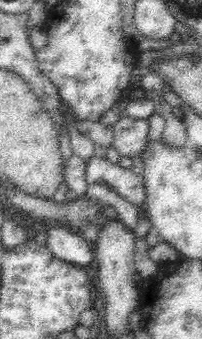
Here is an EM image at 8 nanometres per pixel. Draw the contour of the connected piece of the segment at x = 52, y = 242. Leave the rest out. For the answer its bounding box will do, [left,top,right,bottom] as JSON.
[45,226,92,267]

